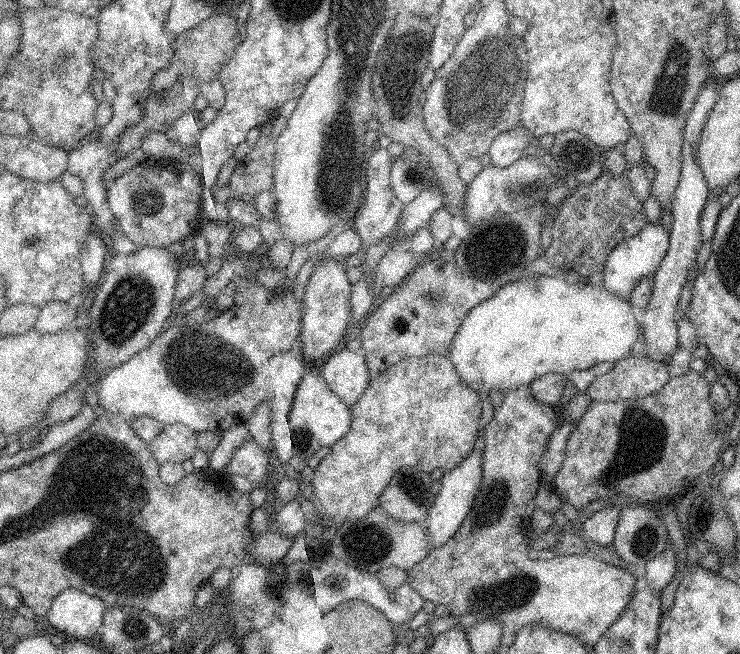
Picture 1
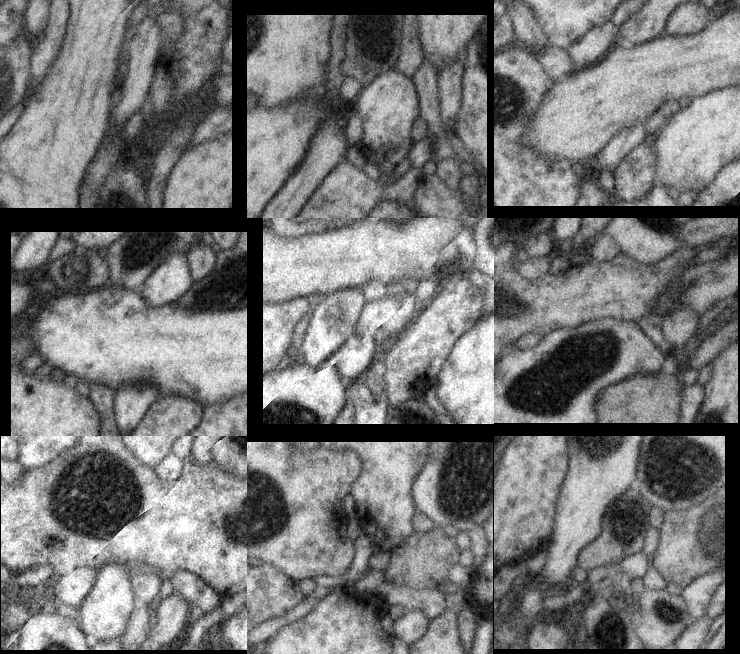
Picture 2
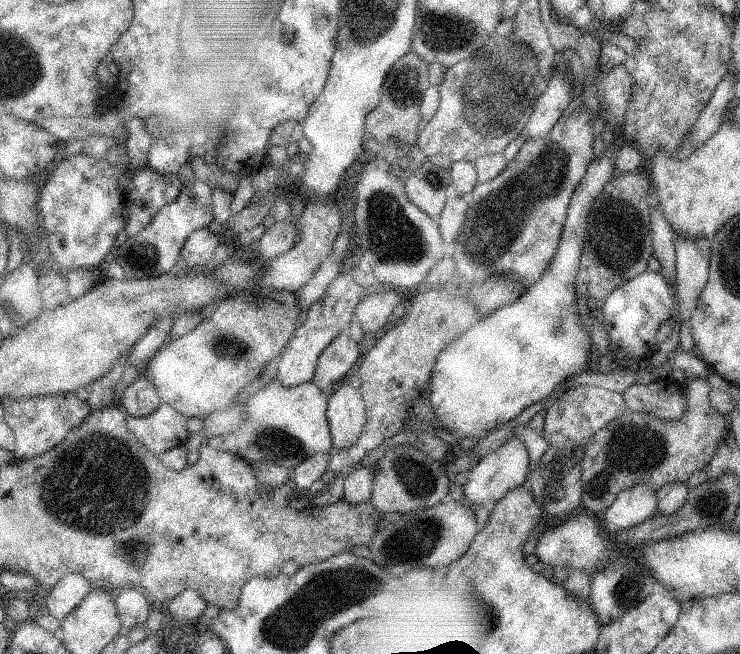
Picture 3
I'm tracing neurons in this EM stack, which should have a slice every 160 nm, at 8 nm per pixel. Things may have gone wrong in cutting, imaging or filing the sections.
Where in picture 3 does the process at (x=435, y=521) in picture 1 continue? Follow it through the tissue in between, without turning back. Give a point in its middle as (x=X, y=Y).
(x=492, y=476)

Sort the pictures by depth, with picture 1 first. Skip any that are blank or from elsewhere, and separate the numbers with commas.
1, 3, 2

